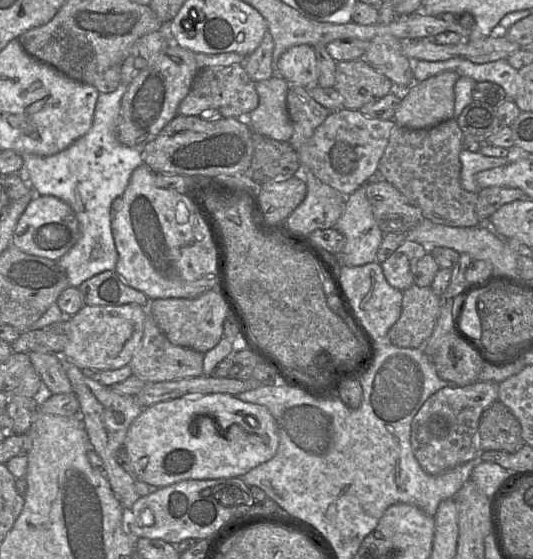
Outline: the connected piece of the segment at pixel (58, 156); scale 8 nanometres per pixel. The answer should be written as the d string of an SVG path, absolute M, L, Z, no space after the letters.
M120 83L110 93L100 93L94 111L94 120L89 131L73 142L69 147L50 156L38 156L31 153L19 153L24 159L26 178L36 195L51 195L66 202L74 210L79 222L79 238L73 247L57 260L68 277L70 286L78 287L85 280L107 270L115 270L118 252L112 234L112 202L121 197L127 188L132 172L144 164L141 151L122 144L116 136L116 127L121 108L121 100L128 85Z

